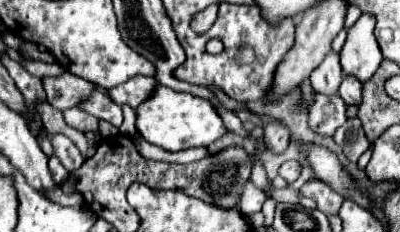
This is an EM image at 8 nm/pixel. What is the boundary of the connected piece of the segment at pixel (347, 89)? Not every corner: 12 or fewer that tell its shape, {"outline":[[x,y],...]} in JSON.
{"outline":[[345,76],[339,96],[347,106],[361,102],[361,84]]}

